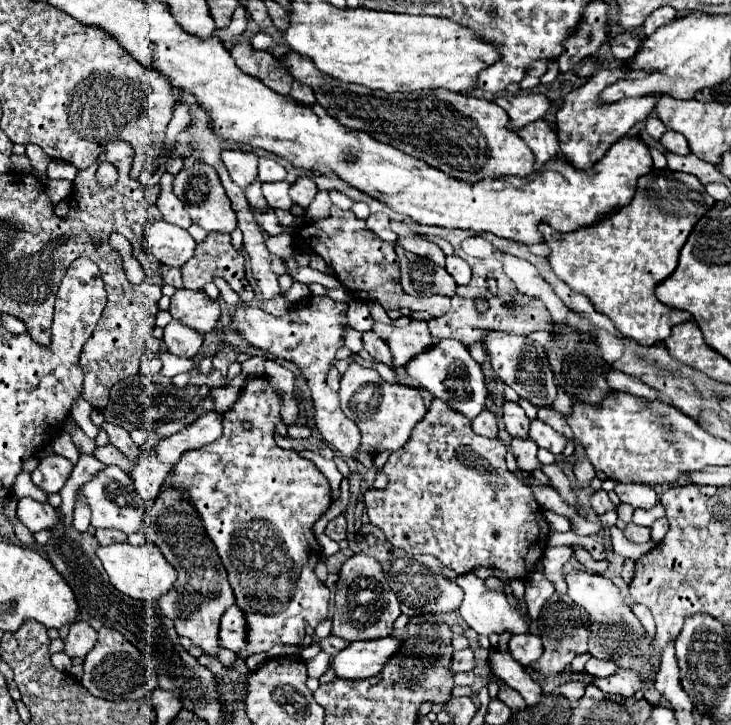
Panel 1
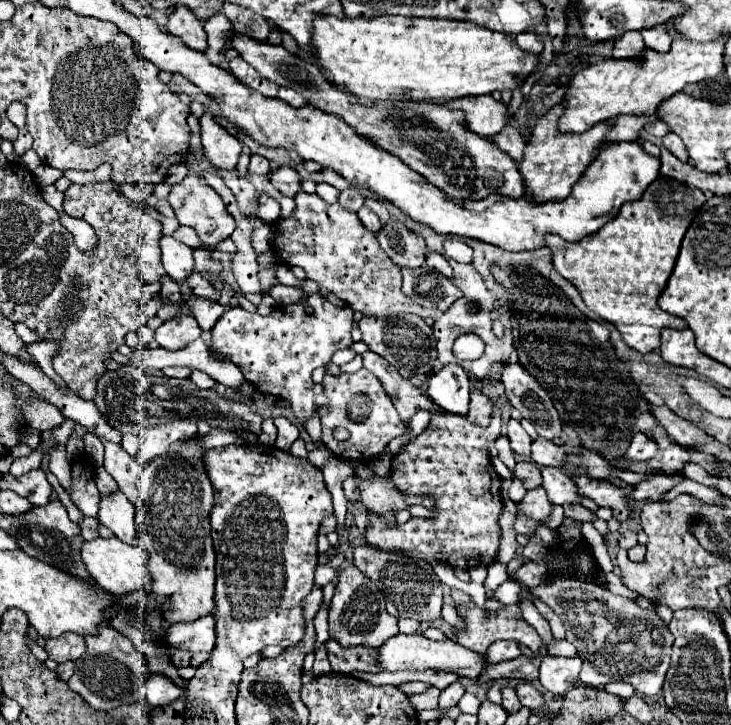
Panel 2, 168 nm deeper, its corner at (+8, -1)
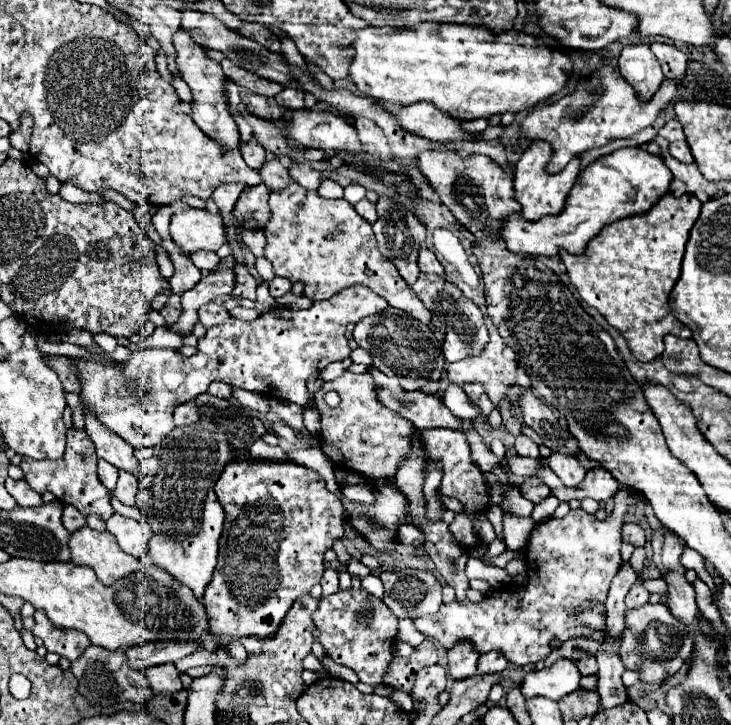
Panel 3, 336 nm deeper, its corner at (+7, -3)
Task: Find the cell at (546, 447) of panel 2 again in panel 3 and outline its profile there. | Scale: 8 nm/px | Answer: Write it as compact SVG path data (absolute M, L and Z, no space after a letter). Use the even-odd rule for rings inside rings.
M553 453L547 459L547 463L557 473L557 477L563 481L565 487L577 487L587 473L587 469L579 463L577 457L563 455L563 453Z

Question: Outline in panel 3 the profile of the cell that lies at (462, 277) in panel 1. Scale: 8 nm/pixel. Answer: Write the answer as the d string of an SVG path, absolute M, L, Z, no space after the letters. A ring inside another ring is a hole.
M421 247L421 251L419 251L419 269L423 271L423 273L435 273L435 275L445 275L445 271L443 271L443 265L439 263L439 259L435 257L435 253L431 251L431 249L427 249L427 247Z

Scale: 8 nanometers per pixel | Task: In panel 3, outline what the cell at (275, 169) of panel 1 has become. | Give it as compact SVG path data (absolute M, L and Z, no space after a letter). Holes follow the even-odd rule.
M251 137L247 143L241 143L239 151L251 169L259 169L265 163L265 149L259 145L255 137Z

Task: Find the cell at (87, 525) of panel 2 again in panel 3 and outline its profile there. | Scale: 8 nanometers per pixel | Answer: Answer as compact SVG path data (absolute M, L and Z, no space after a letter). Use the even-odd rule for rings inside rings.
M65 505L63 507L63 517L61 519L63 519L63 525L65 525L65 529L69 533L85 527L85 517L75 507L71 507L71 505Z

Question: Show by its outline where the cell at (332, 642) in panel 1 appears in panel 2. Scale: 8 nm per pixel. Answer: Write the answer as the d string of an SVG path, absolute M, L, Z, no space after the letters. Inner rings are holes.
M334 639L326 641L328 661L332 665L332 671L338 673L350 673L350 671L372 671L372 659L376 657L374 649L370 647L342 647Z

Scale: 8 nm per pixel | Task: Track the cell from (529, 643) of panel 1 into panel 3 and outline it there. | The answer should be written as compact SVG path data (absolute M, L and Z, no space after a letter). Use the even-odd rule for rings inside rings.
M489 651L483 653L477 661L477 673L479 675L493 675L493 673L501 673L507 667L507 659L503 659L503 655L499 655L499 651Z

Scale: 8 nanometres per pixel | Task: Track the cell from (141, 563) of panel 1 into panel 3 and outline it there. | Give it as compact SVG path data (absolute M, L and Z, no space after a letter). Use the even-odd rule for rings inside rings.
M81 527L71 533L69 539L71 561L95 569L99 581L109 585L133 571L139 571L139 561L119 549L115 537L107 531L99 533L91 527Z

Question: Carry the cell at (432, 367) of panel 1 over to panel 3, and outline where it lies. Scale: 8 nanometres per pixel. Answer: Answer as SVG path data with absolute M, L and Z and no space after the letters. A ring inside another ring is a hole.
M449 385L441 399L451 409L451 413L461 419L477 419L481 415L479 407L467 397L467 393L459 385Z

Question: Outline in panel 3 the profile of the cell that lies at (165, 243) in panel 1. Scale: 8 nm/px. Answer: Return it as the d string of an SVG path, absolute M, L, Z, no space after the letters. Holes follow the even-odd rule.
M165 239L163 245L171 253L171 261L175 265L175 275L169 281L171 293L181 295L181 293L193 289L201 281L201 271L193 265L191 259L183 259L183 255L179 255L179 251L175 251L175 243L171 243L169 239Z

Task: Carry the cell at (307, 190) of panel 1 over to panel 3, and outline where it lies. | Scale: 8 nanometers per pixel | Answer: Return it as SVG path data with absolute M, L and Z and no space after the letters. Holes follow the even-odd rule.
M275 157L271 161L267 161L261 169L259 169L261 177L263 177L263 183L269 187L269 189L283 189L287 183L289 183L289 171L287 167Z

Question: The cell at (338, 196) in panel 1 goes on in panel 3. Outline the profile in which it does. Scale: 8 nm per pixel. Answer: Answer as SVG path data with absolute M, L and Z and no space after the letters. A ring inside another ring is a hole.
M325 179L319 187L319 195L323 195L325 199L341 199L343 197L343 187L335 181L329 181Z

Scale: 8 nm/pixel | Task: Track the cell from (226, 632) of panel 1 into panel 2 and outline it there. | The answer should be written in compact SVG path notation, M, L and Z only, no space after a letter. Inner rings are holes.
M206 615L190 625L174 625L166 631L166 643L170 647L182 647L192 653L206 651L210 653L216 643L216 621L212 615Z

